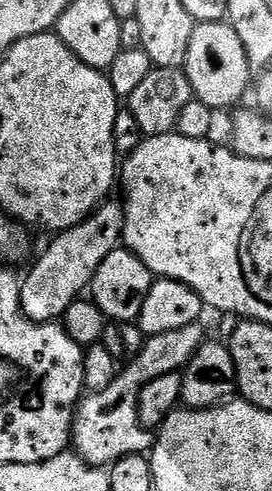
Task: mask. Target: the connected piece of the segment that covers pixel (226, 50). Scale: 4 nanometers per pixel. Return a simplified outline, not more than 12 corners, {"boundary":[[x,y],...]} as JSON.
{"boundary":[[228,22],[197,23],[183,70],[193,97],[235,109],[254,80]]}

